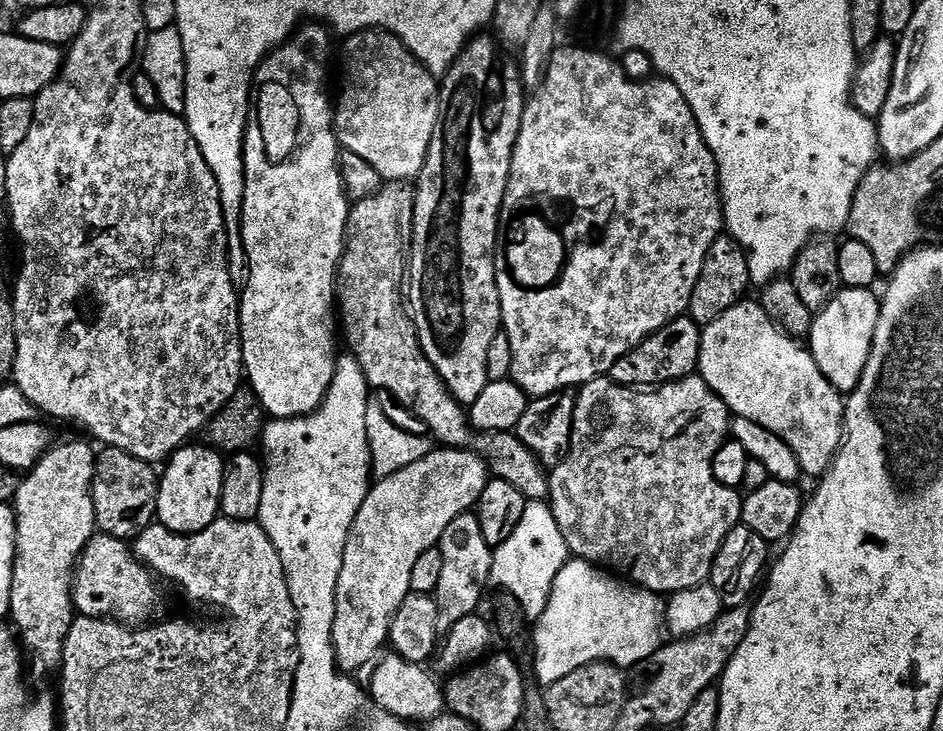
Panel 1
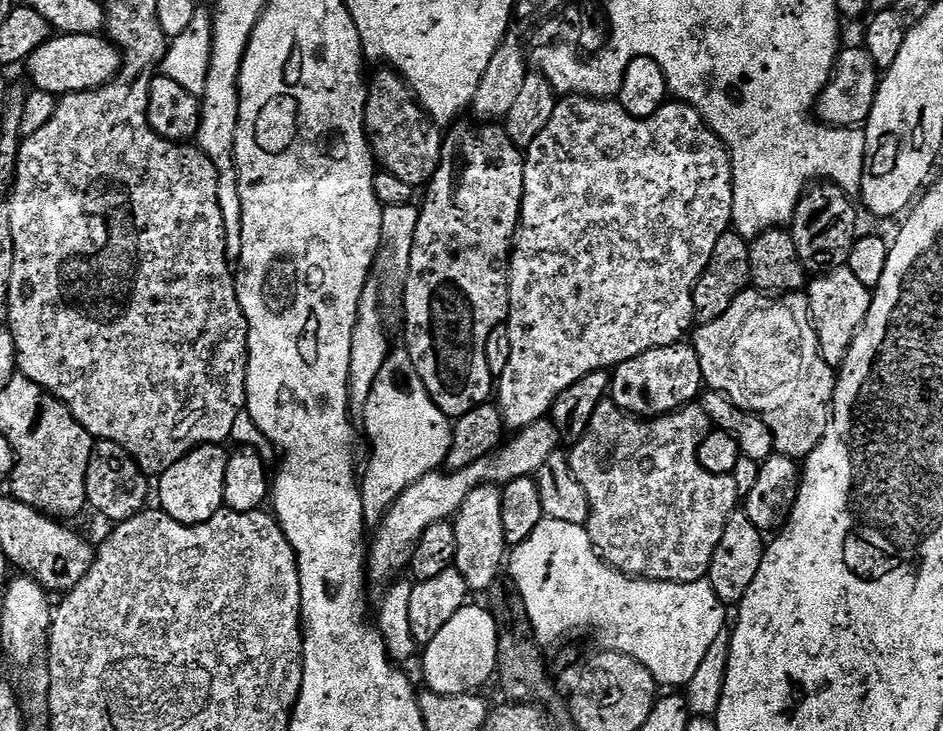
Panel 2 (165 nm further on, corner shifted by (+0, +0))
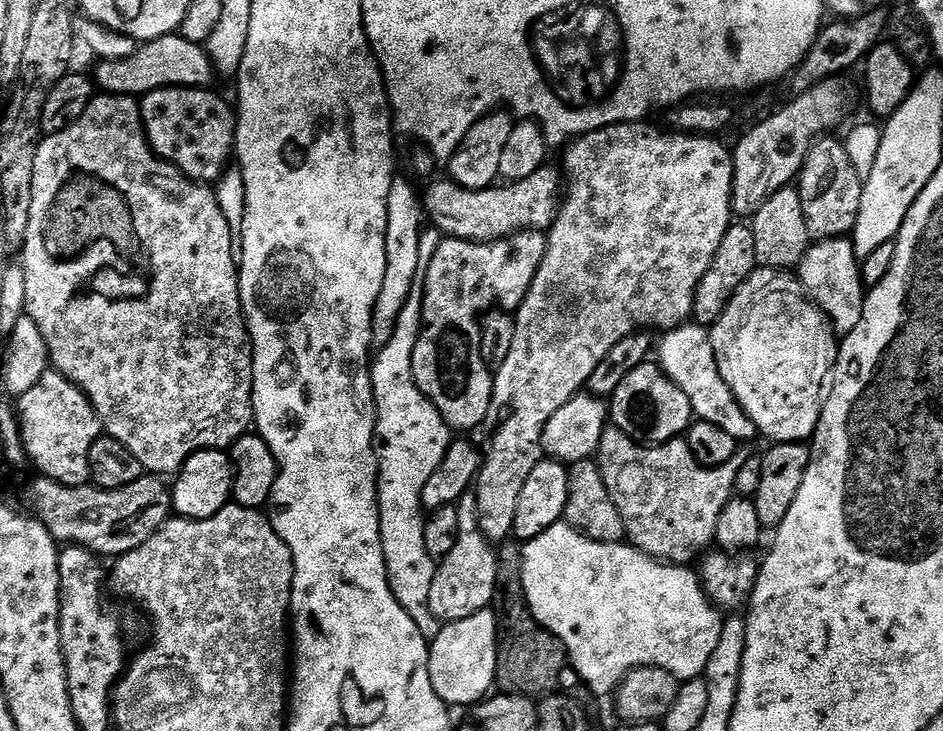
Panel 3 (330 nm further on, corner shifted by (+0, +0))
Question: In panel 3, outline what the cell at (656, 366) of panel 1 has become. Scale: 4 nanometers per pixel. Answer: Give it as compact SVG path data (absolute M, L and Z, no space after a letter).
M645 362L638 365L614 390L610 398L610 420L618 430L622 430L638 444L651 446L665 444L683 437L694 423L694 413L690 398L682 394L680 387L661 370L659 363Z

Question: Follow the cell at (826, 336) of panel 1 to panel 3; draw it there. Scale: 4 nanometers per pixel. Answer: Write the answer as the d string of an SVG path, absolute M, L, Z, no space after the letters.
M851 239L815 241L799 262L798 279L803 291L815 300L837 333L852 332L854 326L862 322L866 285L862 279L862 264Z

